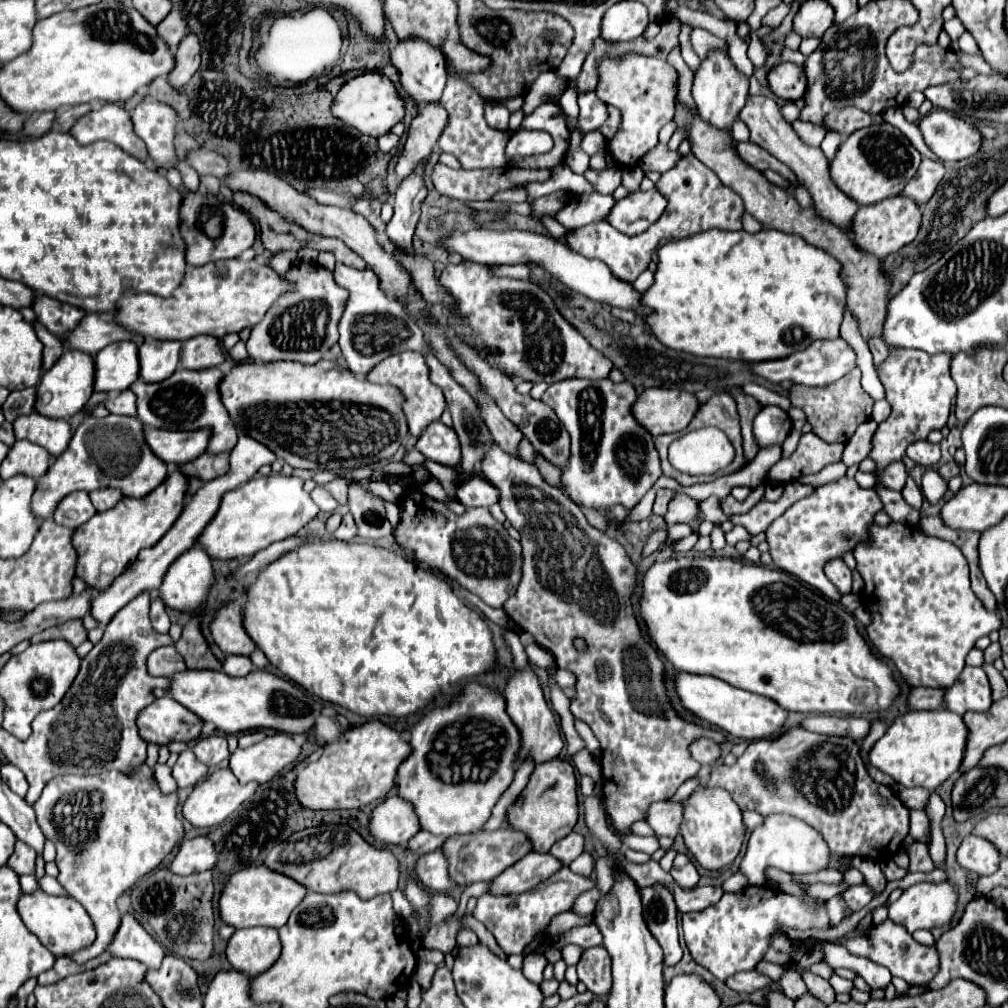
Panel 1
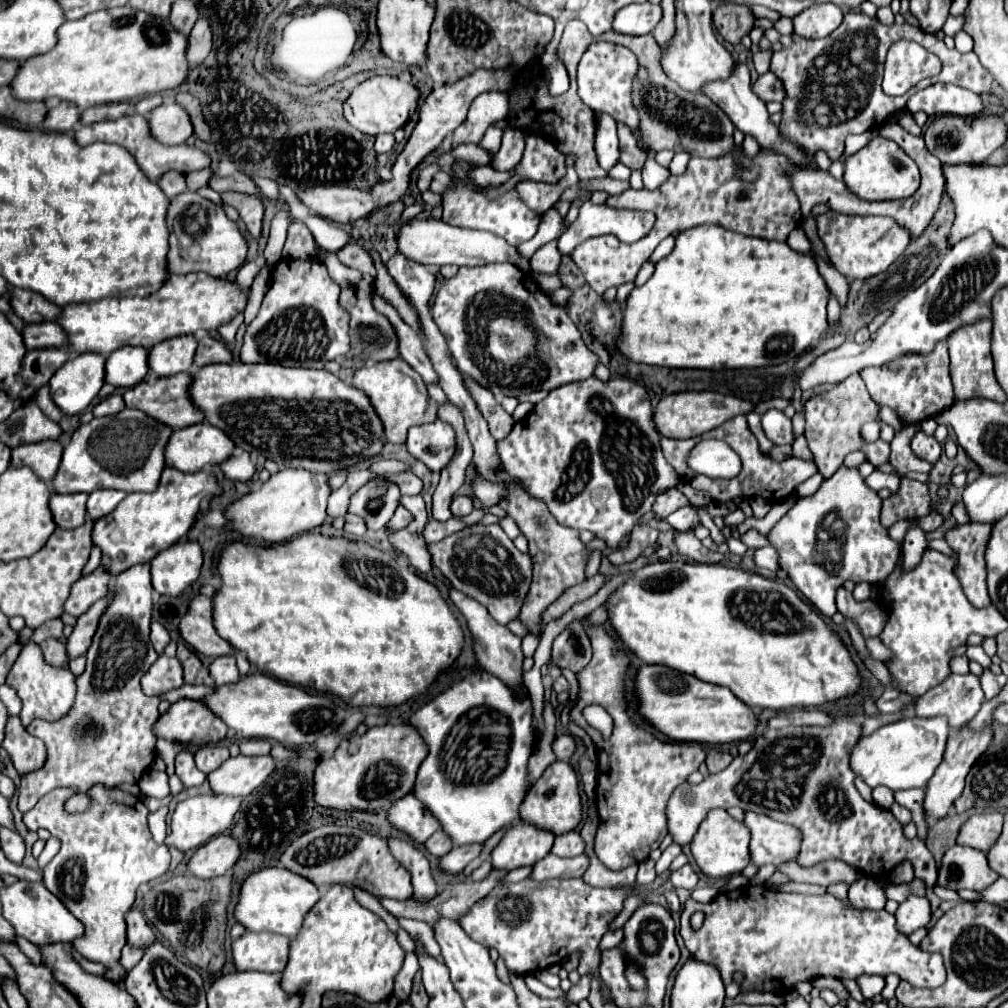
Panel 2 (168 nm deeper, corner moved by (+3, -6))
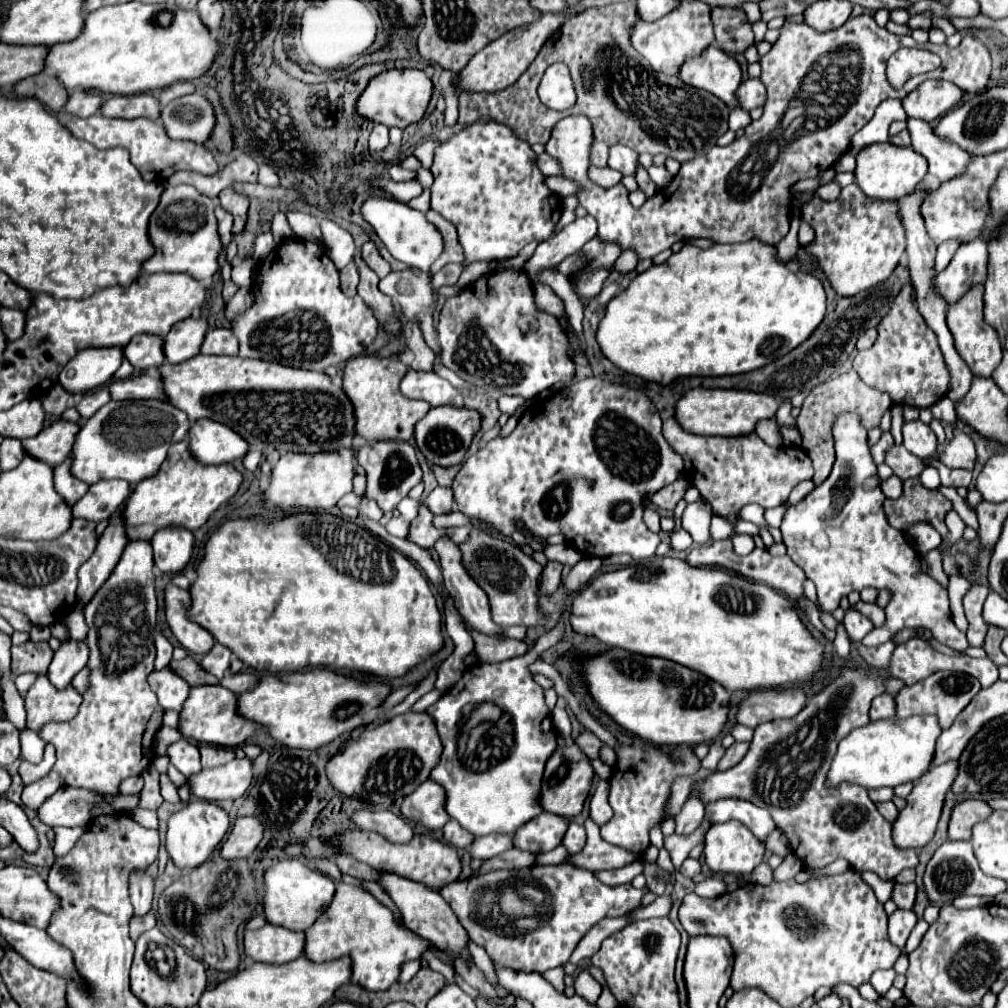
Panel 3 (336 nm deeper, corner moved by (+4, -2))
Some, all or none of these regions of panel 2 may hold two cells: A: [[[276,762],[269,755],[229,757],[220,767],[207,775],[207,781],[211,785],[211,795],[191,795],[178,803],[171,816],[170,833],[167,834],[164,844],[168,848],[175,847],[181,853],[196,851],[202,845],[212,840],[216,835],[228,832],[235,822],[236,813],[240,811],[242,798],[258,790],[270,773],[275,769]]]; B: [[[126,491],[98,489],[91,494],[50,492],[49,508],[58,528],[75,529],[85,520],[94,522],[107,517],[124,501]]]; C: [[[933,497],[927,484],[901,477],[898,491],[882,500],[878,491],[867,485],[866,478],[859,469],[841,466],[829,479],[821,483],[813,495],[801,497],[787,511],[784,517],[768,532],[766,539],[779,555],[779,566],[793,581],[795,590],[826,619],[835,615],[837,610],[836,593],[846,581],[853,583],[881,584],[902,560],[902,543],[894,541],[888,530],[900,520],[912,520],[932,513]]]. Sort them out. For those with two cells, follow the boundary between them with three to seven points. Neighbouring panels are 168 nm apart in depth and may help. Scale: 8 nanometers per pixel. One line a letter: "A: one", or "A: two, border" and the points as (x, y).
A: two, border (213, 794), (229, 794), (241, 798)
B: two, border (88, 494), (85, 501), (88, 519)
C: two, border (882, 500), (879, 522), (887, 530)

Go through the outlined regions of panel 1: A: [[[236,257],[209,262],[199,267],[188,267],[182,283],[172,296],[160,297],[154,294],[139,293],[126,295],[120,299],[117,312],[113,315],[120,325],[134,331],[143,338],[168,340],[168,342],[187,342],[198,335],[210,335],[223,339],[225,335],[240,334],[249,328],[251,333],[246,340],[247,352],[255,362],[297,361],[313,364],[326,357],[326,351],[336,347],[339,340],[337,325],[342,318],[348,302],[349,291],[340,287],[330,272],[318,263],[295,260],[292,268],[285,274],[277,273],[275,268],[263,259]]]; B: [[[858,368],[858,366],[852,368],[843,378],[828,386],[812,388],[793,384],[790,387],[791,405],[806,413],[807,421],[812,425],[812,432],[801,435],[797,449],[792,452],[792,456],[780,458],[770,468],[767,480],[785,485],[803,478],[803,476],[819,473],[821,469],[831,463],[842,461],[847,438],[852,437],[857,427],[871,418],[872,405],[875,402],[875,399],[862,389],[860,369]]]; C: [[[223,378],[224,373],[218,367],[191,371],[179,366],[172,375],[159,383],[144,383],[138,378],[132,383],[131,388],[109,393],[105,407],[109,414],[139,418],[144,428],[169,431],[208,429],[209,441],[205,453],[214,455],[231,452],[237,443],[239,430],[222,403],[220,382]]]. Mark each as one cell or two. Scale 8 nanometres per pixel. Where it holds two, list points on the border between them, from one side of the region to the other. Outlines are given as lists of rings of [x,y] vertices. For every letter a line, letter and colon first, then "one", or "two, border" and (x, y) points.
A: two, border (285, 274), (284, 276), (294, 285), (293, 288), (282, 294), (264, 316), (249, 328)
B: two, border (812, 432), (829, 442), (839, 441), (844, 444)
C: two, border (131, 388), (130, 390), (136, 397), (135, 405), (138, 417)

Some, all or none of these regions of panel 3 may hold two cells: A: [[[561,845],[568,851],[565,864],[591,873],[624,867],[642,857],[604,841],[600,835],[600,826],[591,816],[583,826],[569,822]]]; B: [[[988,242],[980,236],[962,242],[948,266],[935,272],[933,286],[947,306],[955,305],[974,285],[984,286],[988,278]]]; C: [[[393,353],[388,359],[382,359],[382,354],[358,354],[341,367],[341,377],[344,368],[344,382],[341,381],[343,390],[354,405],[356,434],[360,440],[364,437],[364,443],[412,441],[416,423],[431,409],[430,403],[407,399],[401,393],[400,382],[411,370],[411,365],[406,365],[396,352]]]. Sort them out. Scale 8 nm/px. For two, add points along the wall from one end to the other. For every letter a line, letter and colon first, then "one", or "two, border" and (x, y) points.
A: two, border (583, 825), (586, 835), (583, 846), (576, 852), (568, 854)
B: one
C: one

